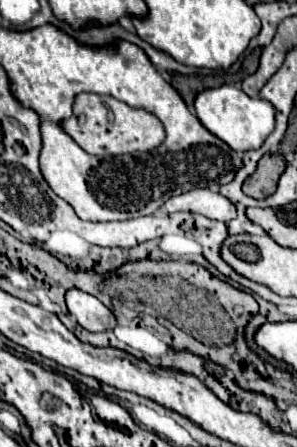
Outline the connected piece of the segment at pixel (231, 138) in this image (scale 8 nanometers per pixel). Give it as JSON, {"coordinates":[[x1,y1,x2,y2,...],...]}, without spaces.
{"coordinates":[[222,85,202,91,196,97,194,107,200,123,218,139,228,143,234,151,250,151,262,147,276,125,276,109,274,105,270,105,270,101,264,101,260,97,248,97,242,89,234,85]]}

